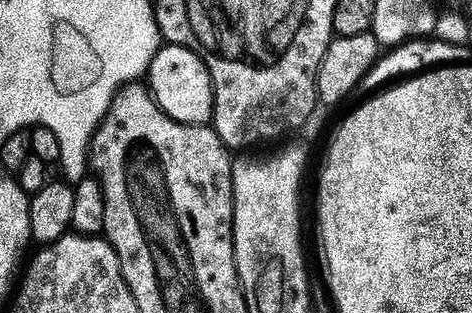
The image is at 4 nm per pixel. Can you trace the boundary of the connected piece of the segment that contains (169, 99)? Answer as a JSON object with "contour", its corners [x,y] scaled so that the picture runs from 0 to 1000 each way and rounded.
{"contour":[[[345,144],[318,208],[314,284],[352,377],[392,403],[432,403],[451,380],[453,262],[445,252],[445,224],[413,163],[388,147]]]}

